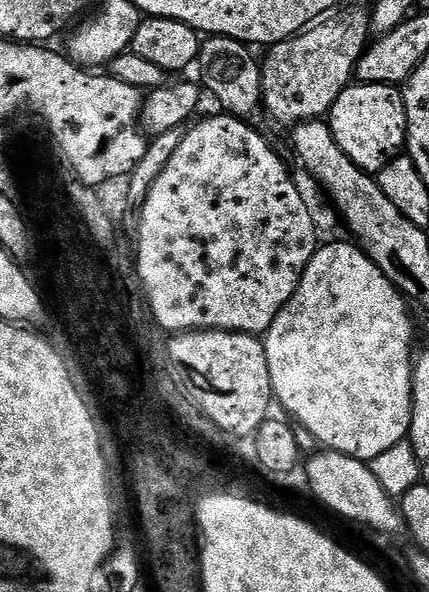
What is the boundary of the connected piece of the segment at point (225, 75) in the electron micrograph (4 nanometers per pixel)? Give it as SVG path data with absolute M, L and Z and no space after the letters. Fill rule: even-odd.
M209 35L201 44L199 56L199 68L201 67L201 79L199 83L206 92L213 94L213 99L218 103L220 110L235 119L244 119L246 123L261 129L267 123L267 116L261 102L261 63L252 55L250 48L229 35Z

